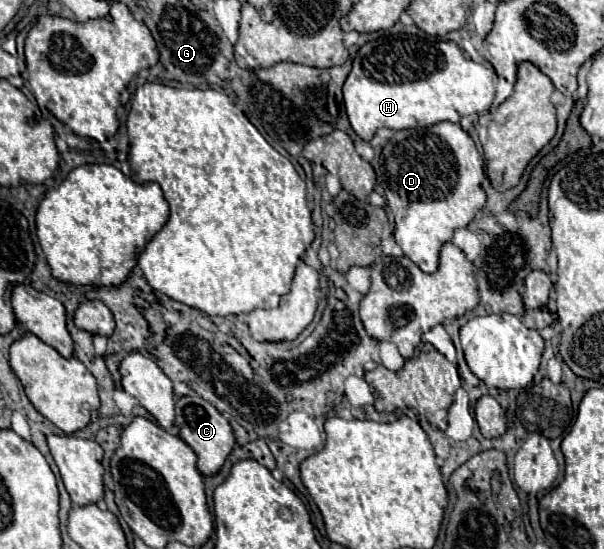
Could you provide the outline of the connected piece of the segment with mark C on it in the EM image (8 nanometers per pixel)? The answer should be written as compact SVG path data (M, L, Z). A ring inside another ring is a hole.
M181 396L175 402L175 414L177 414L177 426L179 426L179 436L193 448L193 452L197 454L197 468L203 476L213 476L221 470L221 466L225 464L227 456L233 452L235 448L235 434L231 424L221 416L221 412L205 402L201 396Z

